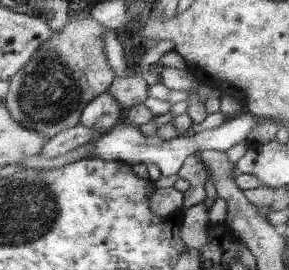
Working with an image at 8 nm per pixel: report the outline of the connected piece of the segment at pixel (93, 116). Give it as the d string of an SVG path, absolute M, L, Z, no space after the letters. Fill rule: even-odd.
M105 90L91 100L82 111L81 123L93 128L93 138L110 132L117 124L122 110L119 102Z

